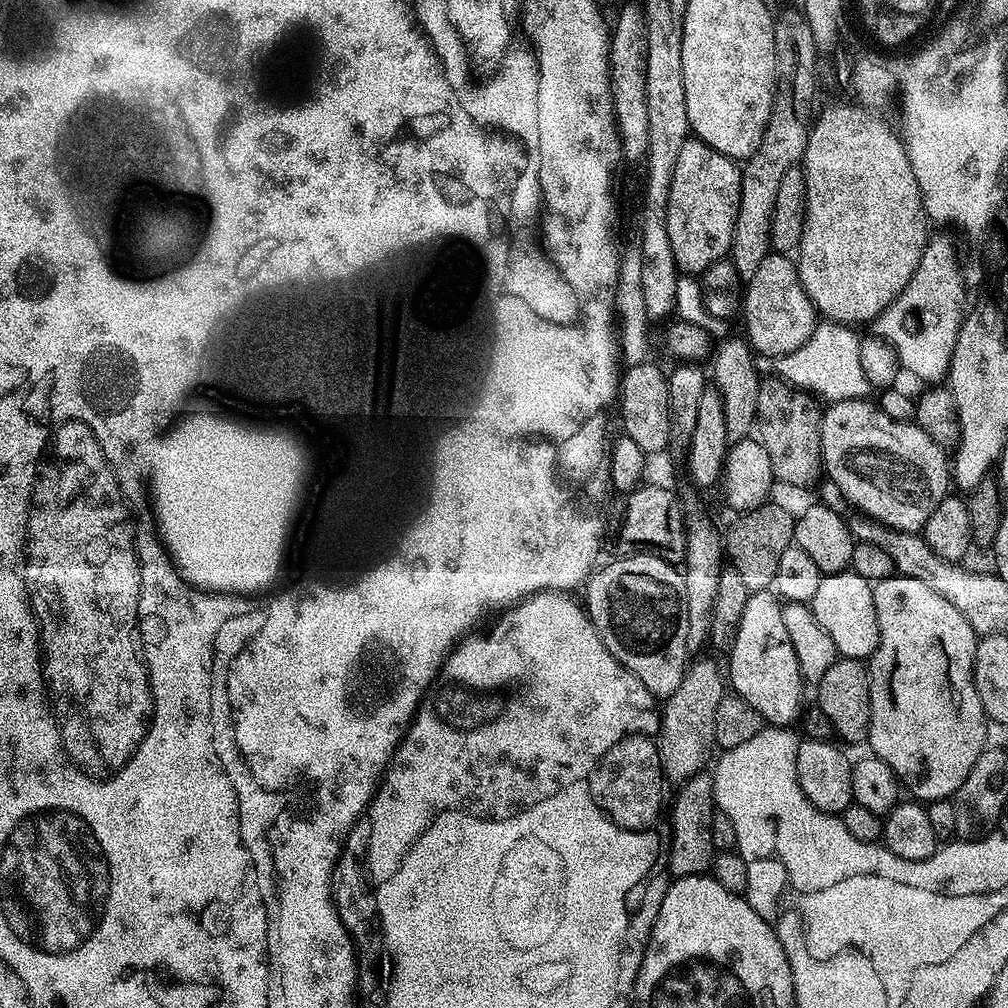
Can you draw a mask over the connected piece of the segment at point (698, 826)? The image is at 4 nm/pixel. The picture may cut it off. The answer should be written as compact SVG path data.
M705 770L679 787L672 804L672 832L668 845L668 870L673 877L703 876L711 869L718 853L710 838L712 813L717 811L712 772Z

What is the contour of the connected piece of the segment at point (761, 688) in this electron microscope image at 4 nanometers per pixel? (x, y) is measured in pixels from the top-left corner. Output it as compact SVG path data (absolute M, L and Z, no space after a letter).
M765 590L749 595L739 632L726 660L726 680L731 691L750 702L765 722L772 726L792 726L795 720L797 723L801 719L806 708L806 685L798 670L794 646L790 646L790 637L782 623L782 601L775 592Z

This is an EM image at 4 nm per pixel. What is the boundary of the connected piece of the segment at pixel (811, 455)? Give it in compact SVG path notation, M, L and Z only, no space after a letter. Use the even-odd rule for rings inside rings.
M766 379L757 390L757 412L754 432L762 446L766 446L766 454L770 454L772 475L777 481L789 484L792 488L808 488L824 472L824 455L822 454L822 438L820 437L820 420L822 404L813 393L793 388L787 380Z

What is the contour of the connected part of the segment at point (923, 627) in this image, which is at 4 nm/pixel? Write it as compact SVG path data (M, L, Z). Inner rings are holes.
M899 574L882 578L872 584L872 593L874 610L878 614L880 645L866 664L872 711L867 739L867 743L872 744L871 755L886 762L901 785L916 795L912 796L917 801L952 798L986 749L984 739L988 724L972 681L978 634L942 594L930 590L926 582L918 582L918 578Z

